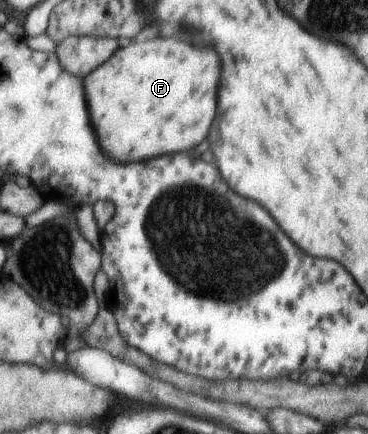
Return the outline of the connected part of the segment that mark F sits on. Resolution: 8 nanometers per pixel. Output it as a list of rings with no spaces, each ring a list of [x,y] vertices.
[[[175,38],[171,52],[179,56],[155,56],[155,40],[133,42],[116,52],[108,63],[87,78],[89,104],[93,120],[99,128],[103,148],[115,160],[147,160],[161,154],[193,150],[209,138],[219,112],[219,90],[223,76],[223,60],[215,48],[195,48],[181,38]]]

